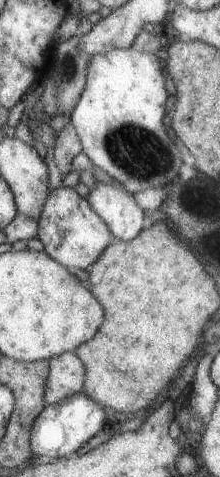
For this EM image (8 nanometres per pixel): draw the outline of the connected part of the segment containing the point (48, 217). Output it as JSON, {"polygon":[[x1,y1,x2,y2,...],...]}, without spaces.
{"polygon":[[64,185,50,190,37,224,37,238,43,245,43,251,56,263,69,269,86,270,114,239,104,221,92,211,86,198,82,198,73,188]]}

